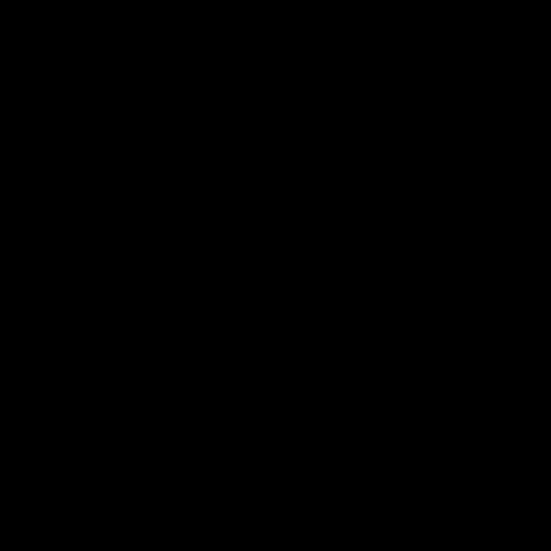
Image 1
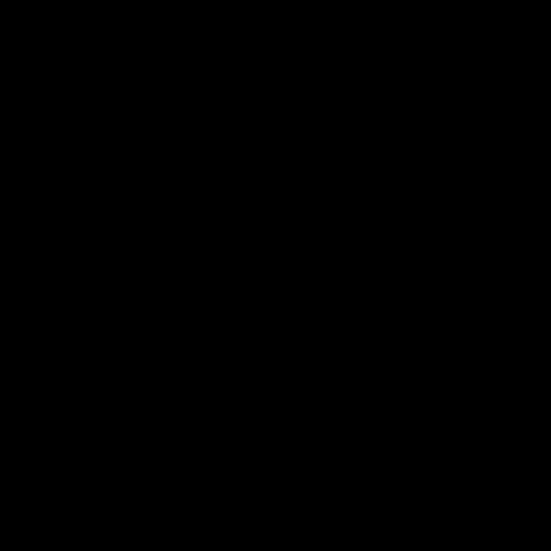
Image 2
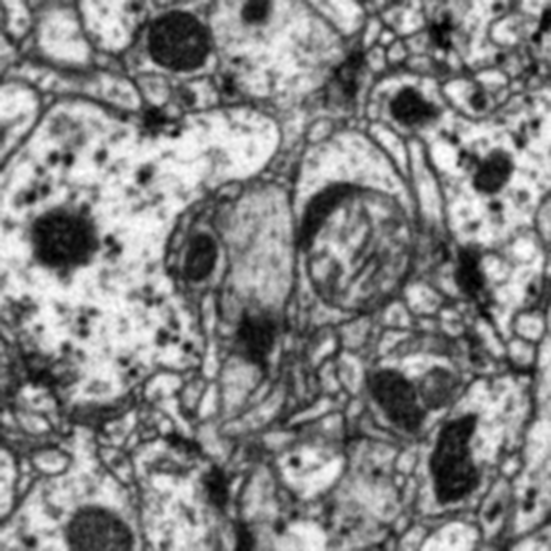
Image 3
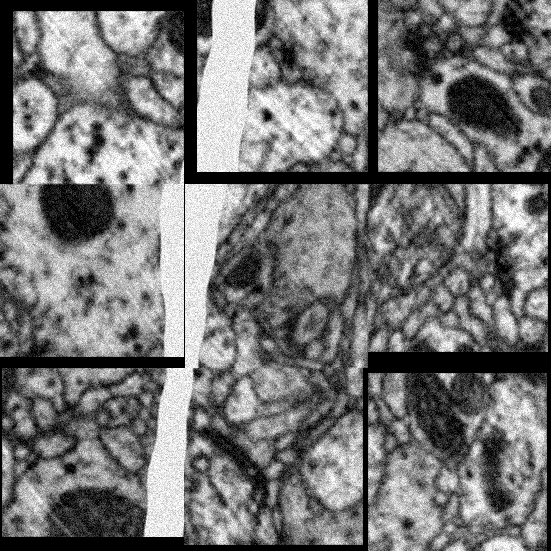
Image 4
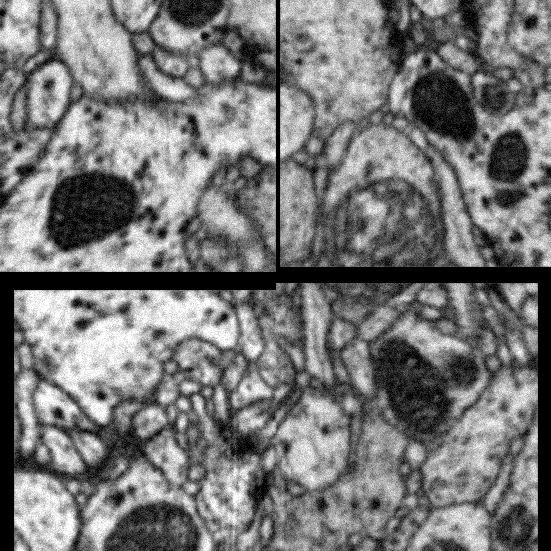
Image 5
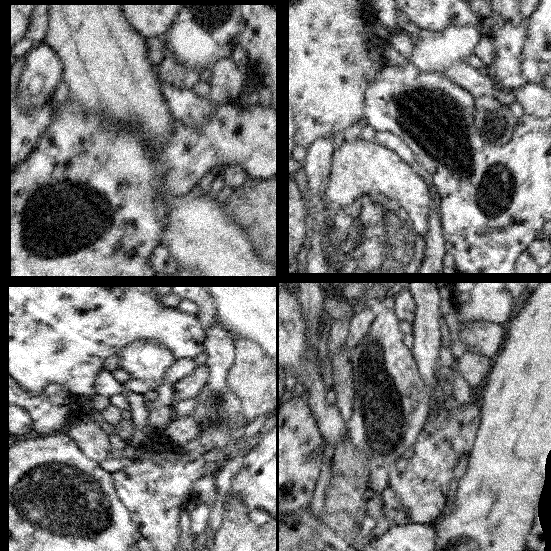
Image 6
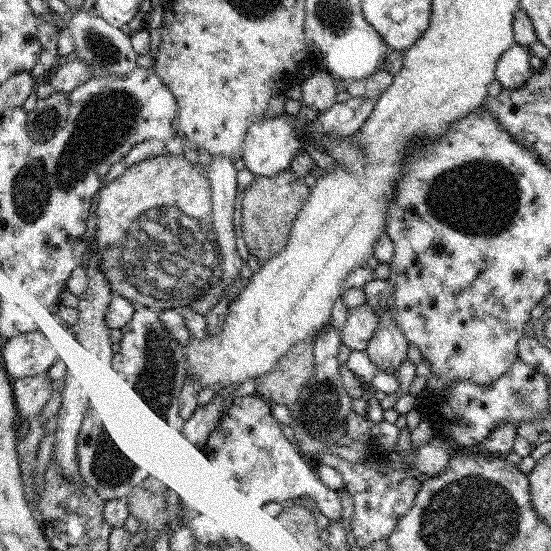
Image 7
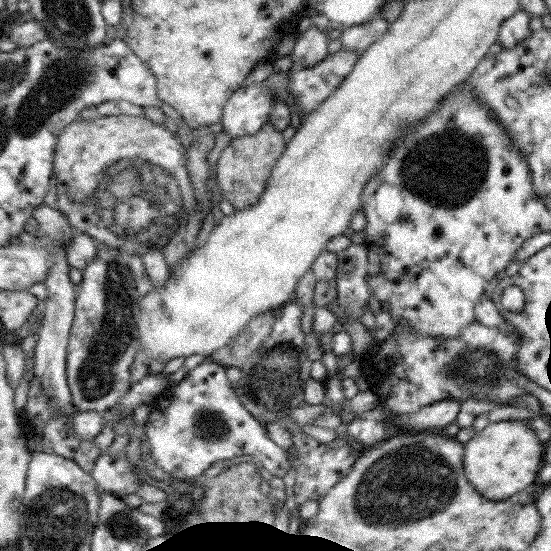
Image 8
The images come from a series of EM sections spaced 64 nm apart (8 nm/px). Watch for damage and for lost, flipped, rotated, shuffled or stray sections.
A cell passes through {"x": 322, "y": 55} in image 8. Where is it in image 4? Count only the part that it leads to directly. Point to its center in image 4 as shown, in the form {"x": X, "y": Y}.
{"x": 261, "y": 70}

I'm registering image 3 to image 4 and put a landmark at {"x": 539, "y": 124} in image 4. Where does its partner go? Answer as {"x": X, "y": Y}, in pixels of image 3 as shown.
{"x": 477, "y": 129}

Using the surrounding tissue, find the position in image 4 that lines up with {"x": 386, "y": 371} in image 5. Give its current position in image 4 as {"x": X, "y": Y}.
{"x": 418, "y": 394}

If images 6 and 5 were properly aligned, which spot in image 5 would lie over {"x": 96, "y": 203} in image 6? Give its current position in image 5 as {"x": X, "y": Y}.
{"x": 122, "y": 190}

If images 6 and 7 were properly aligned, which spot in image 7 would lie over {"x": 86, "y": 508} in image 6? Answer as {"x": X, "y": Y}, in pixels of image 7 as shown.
{"x": 446, "y": 525}

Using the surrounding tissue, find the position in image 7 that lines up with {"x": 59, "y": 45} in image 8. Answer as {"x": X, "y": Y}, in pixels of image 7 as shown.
{"x": 93, "y": 88}

